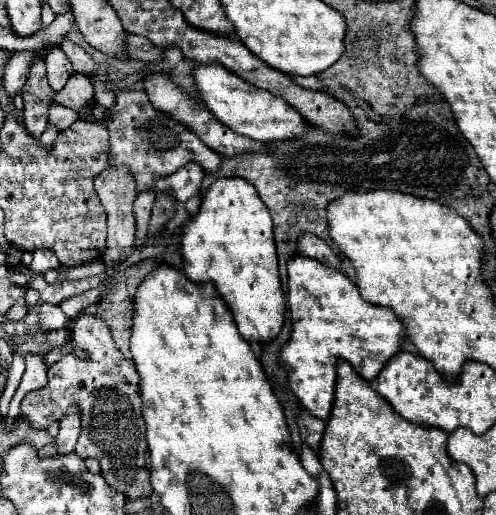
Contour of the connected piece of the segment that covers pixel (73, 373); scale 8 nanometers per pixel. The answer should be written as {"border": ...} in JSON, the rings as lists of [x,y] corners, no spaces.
{"border":[[[83,313],[75,319],[71,327],[71,345],[83,349],[87,357],[77,357],[67,353],[61,361],[47,369],[49,383],[41,389],[29,391],[23,397],[23,415],[35,429],[47,429],[53,421],[61,421],[69,407],[79,407],[81,411],[81,435],[75,453],[81,459],[93,457],[101,463],[101,475],[111,487],[127,495],[127,499],[137,499],[141,495],[151,495],[149,471],[145,467],[145,421],[141,415],[139,399],[139,377],[133,361],[127,361],[123,353],[115,347],[109,325],[101,315]]]}

